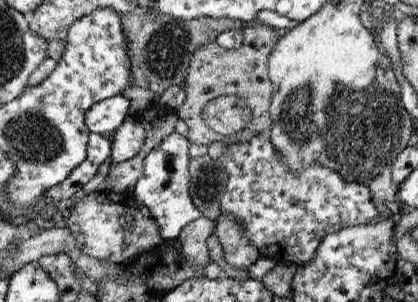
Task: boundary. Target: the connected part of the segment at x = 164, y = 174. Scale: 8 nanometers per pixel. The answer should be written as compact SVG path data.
M176 131L166 135L160 146L155 147L151 153L146 155L145 173L132 189L134 196L149 208L156 224L160 227L160 237L163 240L177 238L186 223L202 216L190 196L188 168L191 161L190 144L184 135Z

